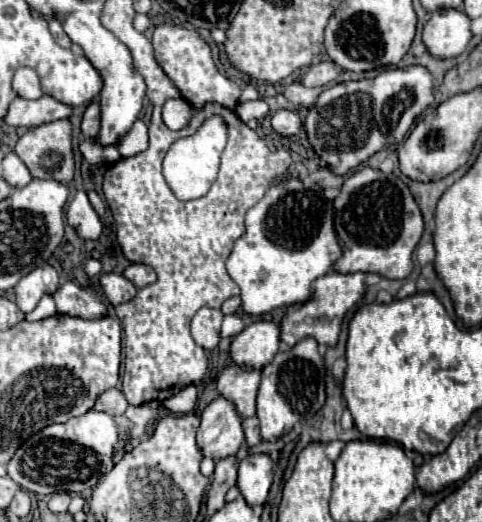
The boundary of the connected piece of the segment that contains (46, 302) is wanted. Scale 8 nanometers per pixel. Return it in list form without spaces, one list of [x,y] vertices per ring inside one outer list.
[[[45,294],[45,296],[39,300],[37,308],[25,316],[25,320],[31,320],[31,322],[33,322],[33,320],[43,320],[43,318],[53,316],[53,314],[57,314],[55,300],[53,300],[53,296],[51,296],[51,294]]]

